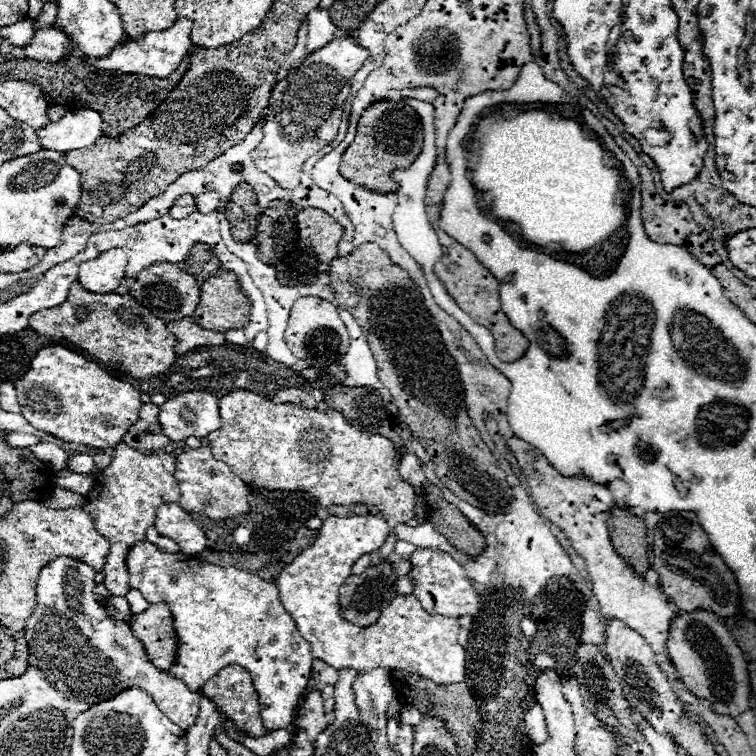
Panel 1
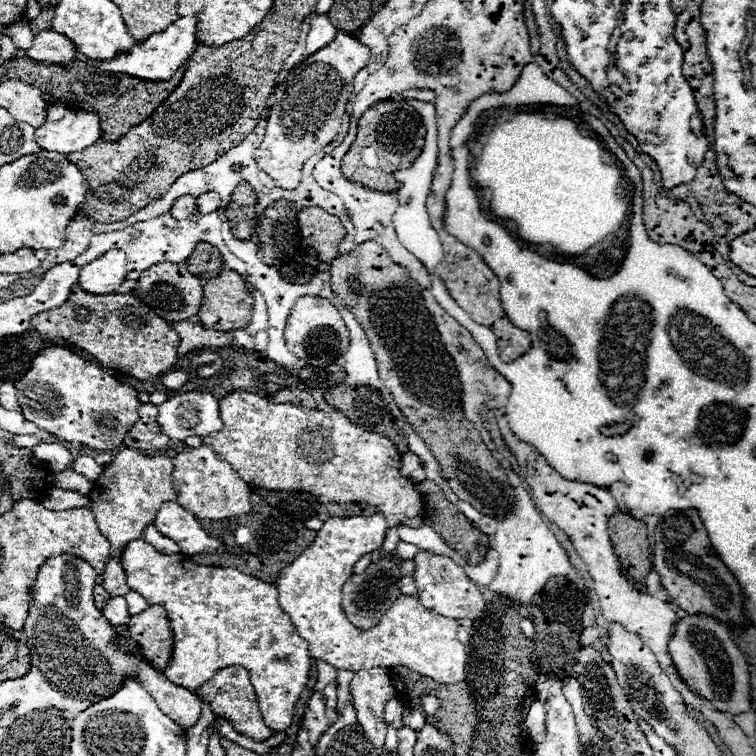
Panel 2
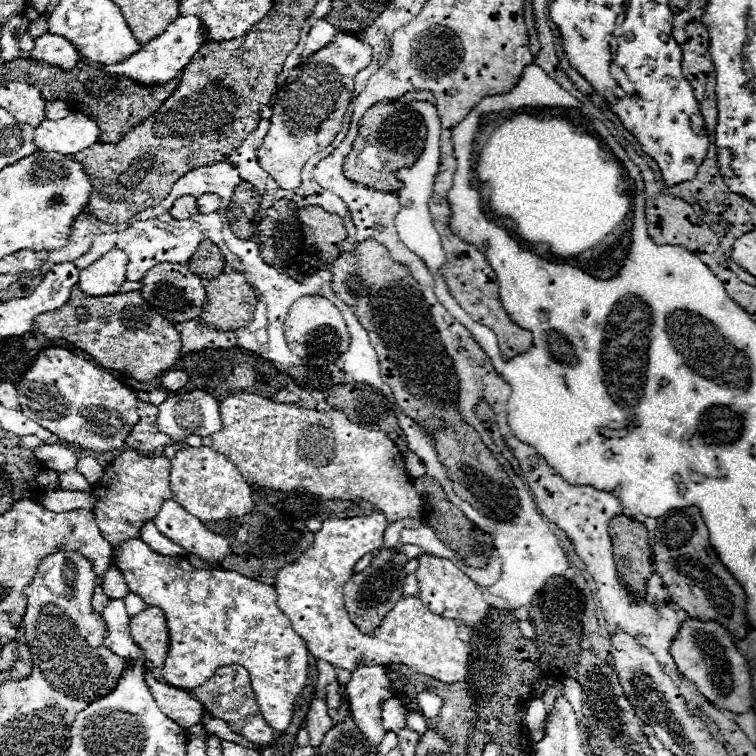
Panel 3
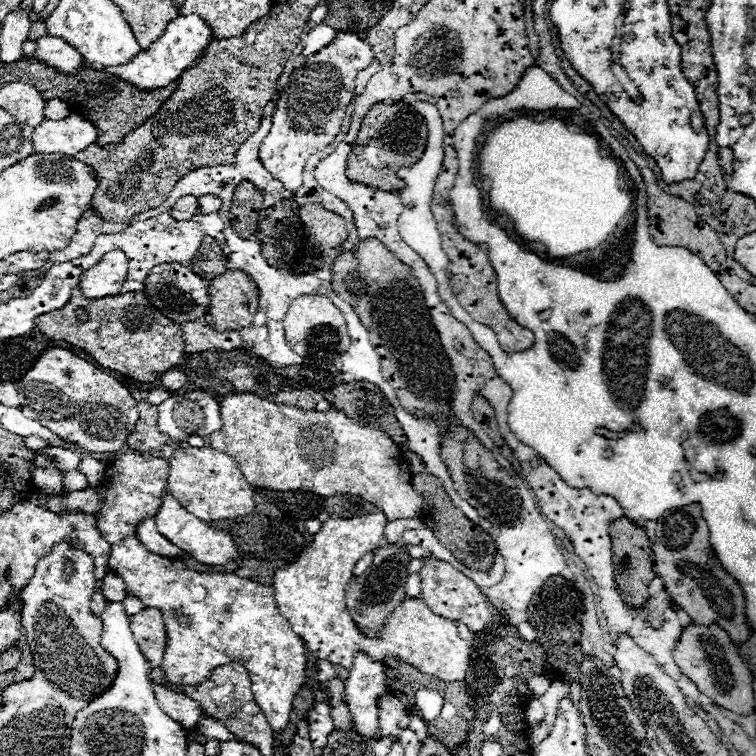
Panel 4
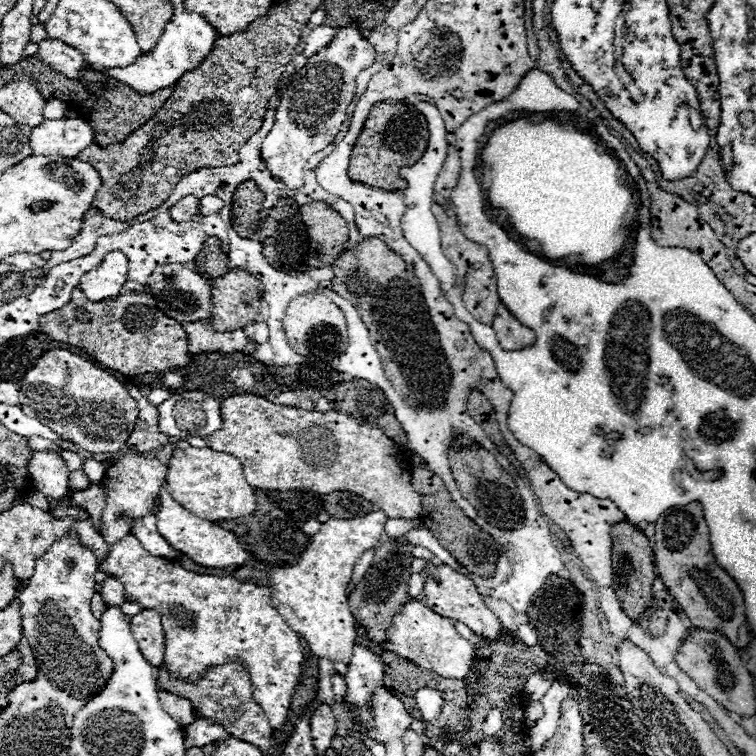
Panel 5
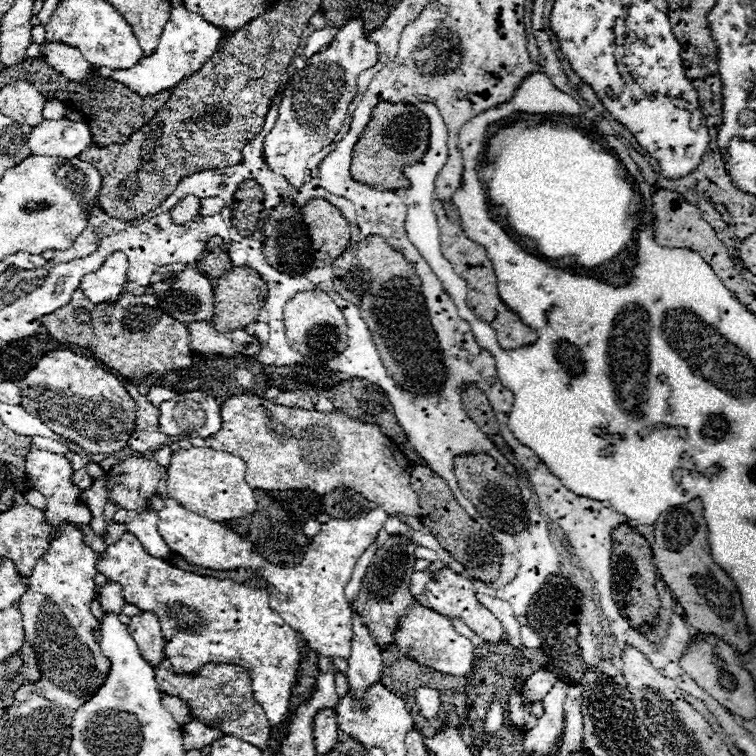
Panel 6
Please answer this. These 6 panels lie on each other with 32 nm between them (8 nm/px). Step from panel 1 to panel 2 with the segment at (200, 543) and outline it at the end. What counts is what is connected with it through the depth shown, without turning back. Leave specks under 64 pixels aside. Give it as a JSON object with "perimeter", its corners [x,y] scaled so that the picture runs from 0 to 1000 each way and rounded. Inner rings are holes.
{"perimeter":[[[217,664],[204,688],[206,701],[214,709],[228,712],[243,733],[294,733],[296,722],[291,714],[275,709],[262,688],[246,677],[235,664]]]}

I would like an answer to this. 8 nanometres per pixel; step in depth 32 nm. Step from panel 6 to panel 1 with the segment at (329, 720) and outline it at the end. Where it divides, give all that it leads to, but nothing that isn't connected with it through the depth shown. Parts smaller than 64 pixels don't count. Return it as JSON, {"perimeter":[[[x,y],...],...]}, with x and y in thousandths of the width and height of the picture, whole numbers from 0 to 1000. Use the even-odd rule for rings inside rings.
{"perimeter":[[[410,910],[405,915],[405,923],[399,929],[397,942],[389,944],[389,960],[392,960],[392,966],[402,966],[413,981],[431,963],[429,931],[426,931],[426,921],[421,913]]]}

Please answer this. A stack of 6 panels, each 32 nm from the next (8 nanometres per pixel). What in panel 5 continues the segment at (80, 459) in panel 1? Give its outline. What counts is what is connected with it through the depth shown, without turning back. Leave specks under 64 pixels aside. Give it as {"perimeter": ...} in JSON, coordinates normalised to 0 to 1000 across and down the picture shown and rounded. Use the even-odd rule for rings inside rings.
{"perimeter":[[[111,606],[111,611],[108,611],[108,624],[116,630],[116,635],[119,635],[122,640],[130,640],[130,638],[138,632],[140,619],[138,619],[135,611],[127,611],[124,606]]]}

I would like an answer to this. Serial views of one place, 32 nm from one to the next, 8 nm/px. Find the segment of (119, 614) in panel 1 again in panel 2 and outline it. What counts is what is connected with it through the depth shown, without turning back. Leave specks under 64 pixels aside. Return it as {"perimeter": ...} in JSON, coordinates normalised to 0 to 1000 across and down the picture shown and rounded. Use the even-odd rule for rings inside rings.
{"perimeter":[[[161,788],[146,791],[138,802],[138,815],[148,823],[148,825],[169,825],[172,812],[169,812],[169,799]]]}

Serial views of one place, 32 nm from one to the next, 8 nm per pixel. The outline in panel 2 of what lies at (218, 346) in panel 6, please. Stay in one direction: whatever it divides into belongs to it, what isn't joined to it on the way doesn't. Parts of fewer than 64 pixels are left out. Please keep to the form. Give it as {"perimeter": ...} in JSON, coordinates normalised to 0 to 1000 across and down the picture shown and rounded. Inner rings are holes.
{"perimeter":[[[238,423],[225,429],[238,447],[238,458],[233,460],[235,468],[246,468],[251,463],[262,463],[270,458],[304,458],[307,447],[302,439],[286,439],[265,431],[259,423]]]}

